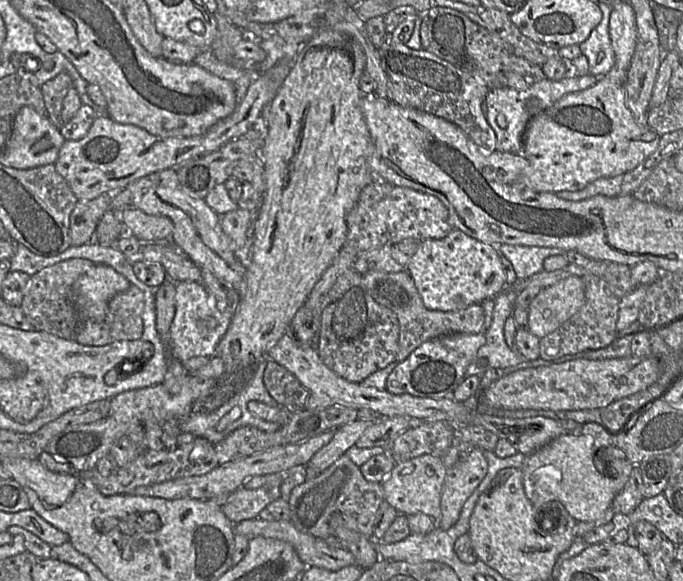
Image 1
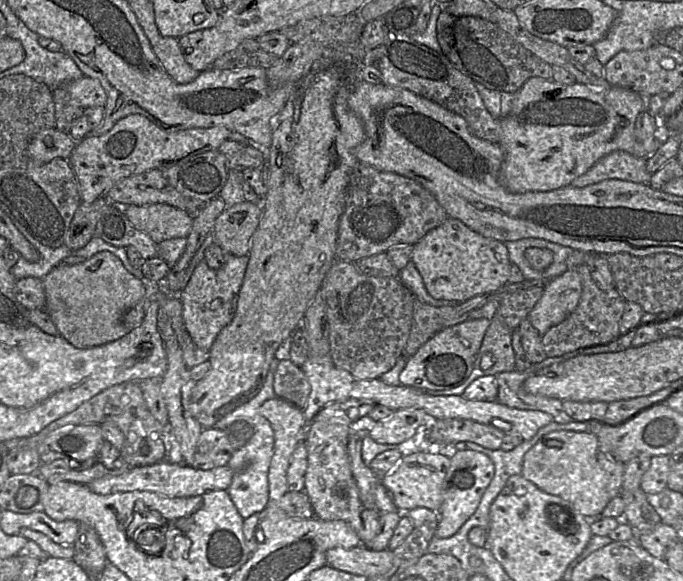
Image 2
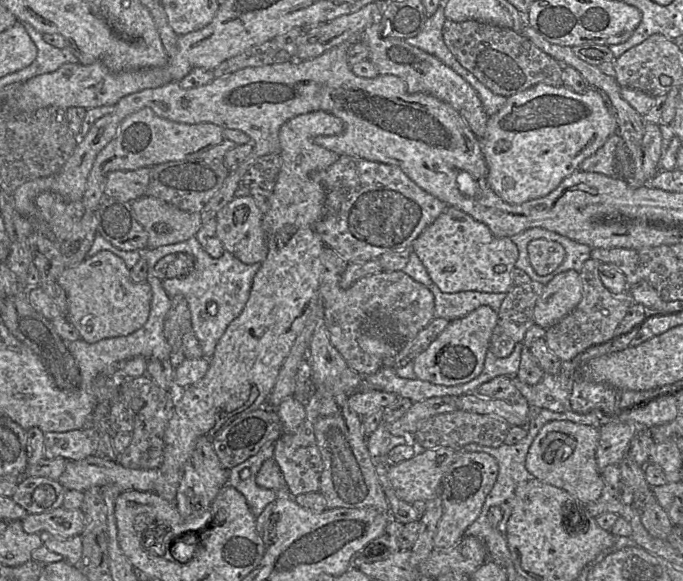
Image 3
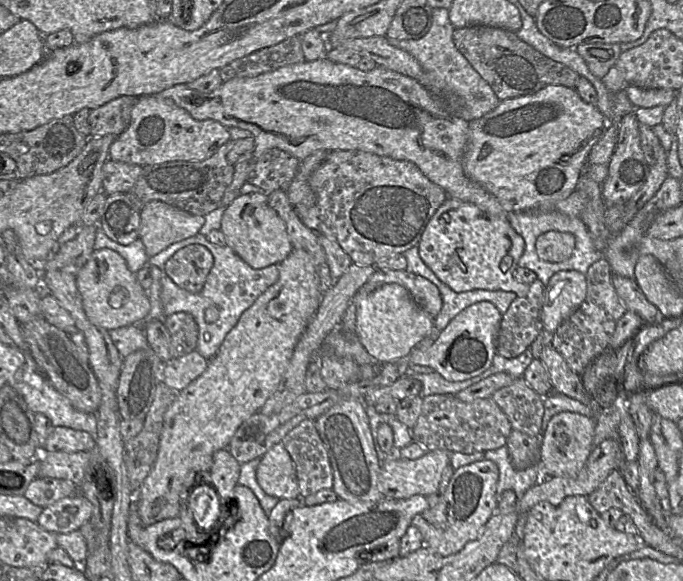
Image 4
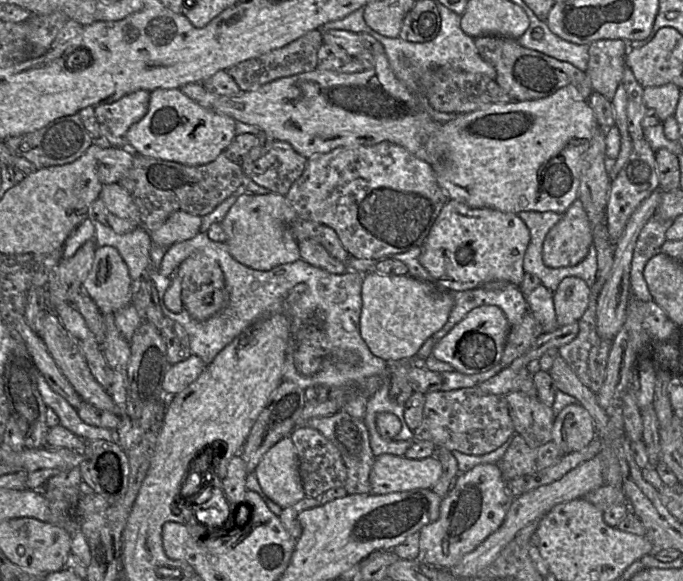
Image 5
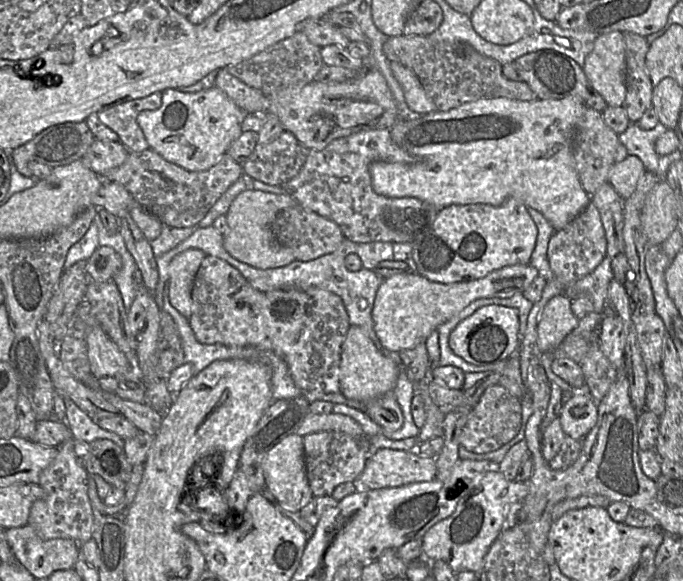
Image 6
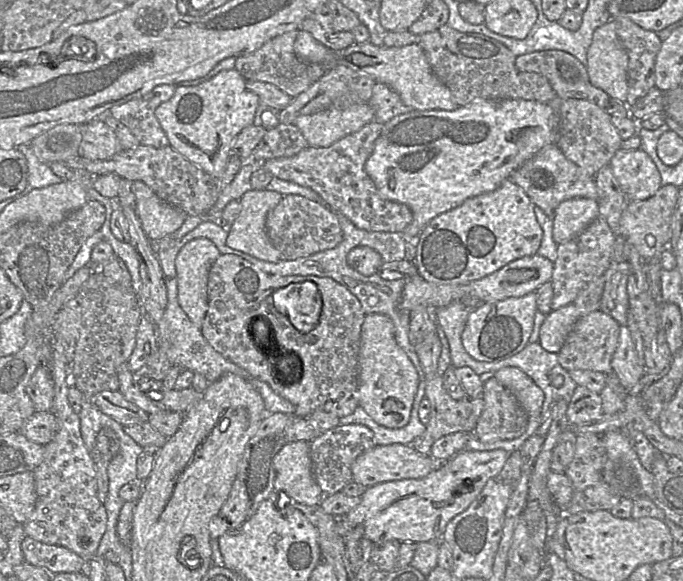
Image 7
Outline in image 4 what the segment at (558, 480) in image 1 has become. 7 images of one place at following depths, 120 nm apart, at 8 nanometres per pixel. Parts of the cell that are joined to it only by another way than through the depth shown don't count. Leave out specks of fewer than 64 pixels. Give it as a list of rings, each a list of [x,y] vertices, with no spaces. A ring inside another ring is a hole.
[[[564,411],[553,416],[540,445],[541,481],[553,477],[576,478],[584,468],[593,447],[596,421],[579,413]]]

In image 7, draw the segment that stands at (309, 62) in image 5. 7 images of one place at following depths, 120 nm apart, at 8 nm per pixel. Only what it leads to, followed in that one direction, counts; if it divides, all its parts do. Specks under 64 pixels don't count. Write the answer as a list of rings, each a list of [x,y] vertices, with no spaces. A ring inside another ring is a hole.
[[[292,30],[270,39],[254,52],[236,59],[234,68],[246,79],[275,85],[288,94],[296,97],[319,80],[332,66],[309,63],[300,59],[294,50],[294,43],[300,30]]]

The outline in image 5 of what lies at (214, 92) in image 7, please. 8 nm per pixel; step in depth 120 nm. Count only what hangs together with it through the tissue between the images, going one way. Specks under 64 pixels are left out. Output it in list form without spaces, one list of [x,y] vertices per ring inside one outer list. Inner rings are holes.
[[[156,89],[150,92],[145,116],[126,133],[128,148],[156,159],[169,160],[188,166],[214,161],[236,136],[236,120],[200,106],[180,89]]]

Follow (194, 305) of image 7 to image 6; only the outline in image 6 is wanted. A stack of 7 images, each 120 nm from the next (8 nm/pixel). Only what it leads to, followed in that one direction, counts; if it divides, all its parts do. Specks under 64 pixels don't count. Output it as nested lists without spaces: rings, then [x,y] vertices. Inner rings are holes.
[[[190,248],[176,255],[169,264],[169,300],[188,320],[192,314],[192,289],[206,253]]]

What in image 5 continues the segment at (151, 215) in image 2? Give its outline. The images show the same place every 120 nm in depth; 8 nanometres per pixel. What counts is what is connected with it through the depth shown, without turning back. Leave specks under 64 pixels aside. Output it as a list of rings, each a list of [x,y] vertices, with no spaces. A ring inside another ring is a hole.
[[[176,211],[157,229],[150,231],[152,243],[161,247],[170,247],[176,243],[194,238],[202,225],[202,217]]]

